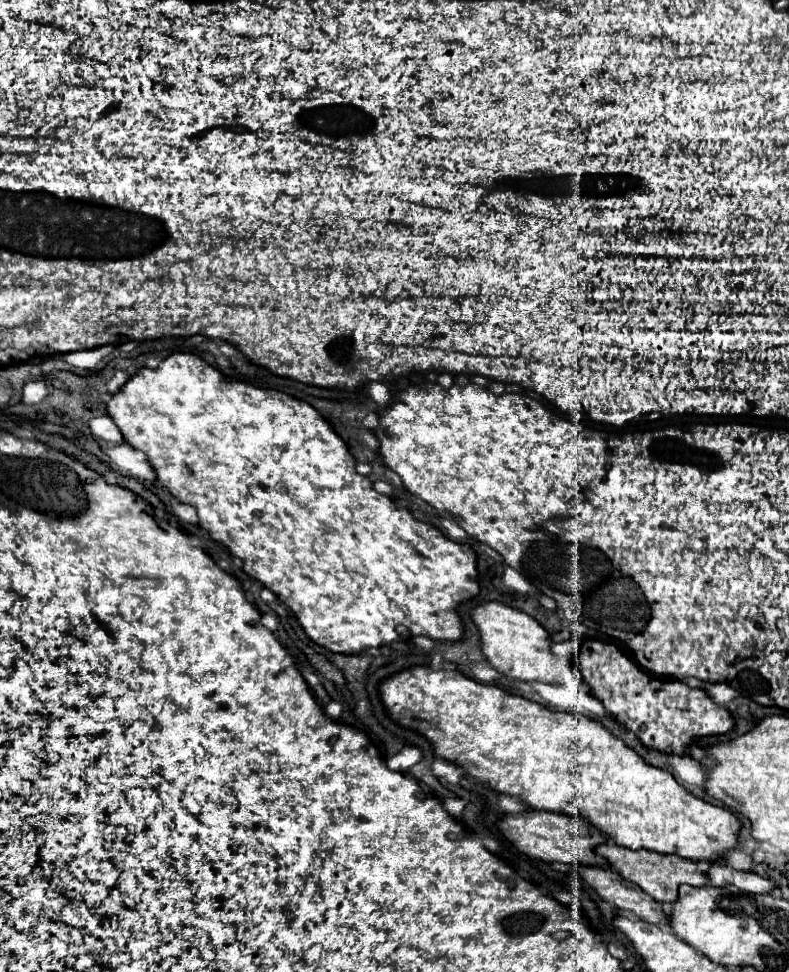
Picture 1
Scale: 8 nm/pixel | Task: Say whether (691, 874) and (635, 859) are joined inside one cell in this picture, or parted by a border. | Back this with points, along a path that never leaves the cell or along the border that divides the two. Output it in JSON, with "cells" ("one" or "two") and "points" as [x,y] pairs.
{"cells":"one","points":[[662,876]]}

